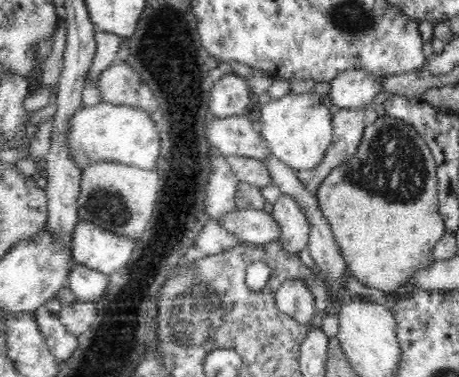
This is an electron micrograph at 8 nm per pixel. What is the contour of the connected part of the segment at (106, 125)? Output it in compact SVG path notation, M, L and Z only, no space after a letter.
M106 102L91 106L82 104L77 109L77 112L69 120L67 143L69 143L69 155L73 157L75 165L82 169L97 165L102 161L109 161L109 163L121 163L137 168L156 170L157 160L161 154L161 136L149 113L137 107L122 107Z

